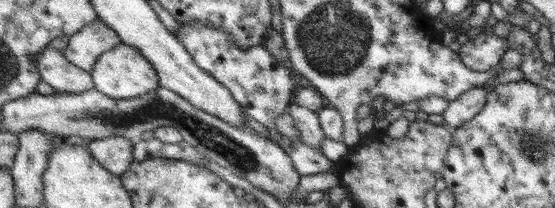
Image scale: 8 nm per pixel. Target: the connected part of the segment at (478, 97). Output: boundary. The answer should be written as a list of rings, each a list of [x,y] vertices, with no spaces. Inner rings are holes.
[[[481,85],[467,90],[454,100],[448,101],[448,107],[441,115],[443,124],[451,126],[452,129],[462,126],[463,122],[470,120],[480,112],[484,102],[486,102],[486,93],[487,91],[482,89]]]

